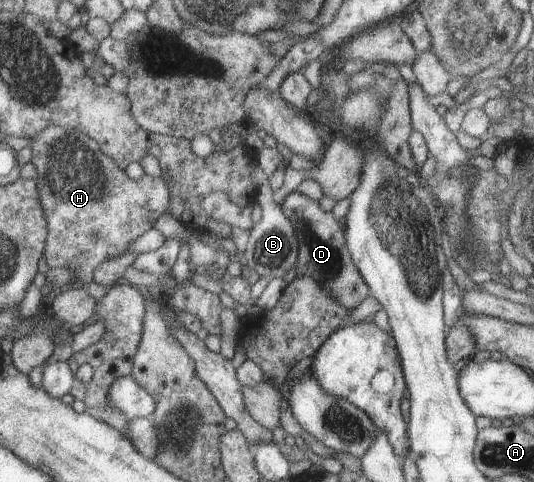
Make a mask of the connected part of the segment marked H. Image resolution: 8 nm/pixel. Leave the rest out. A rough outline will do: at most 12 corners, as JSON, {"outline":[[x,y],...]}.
{"outline":[[92,135],[30,140],[46,263],[84,286],[169,209],[164,180],[130,180]]}

